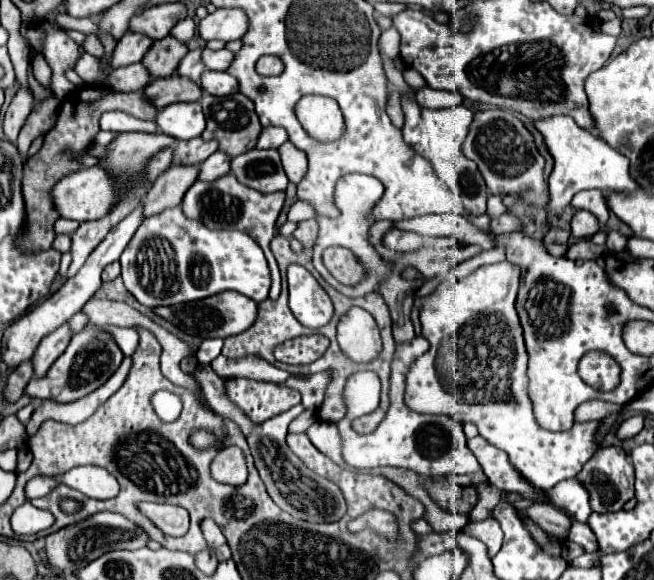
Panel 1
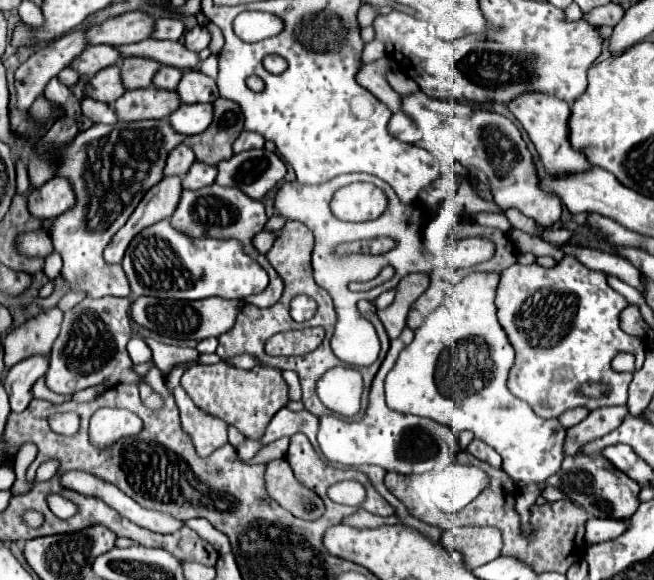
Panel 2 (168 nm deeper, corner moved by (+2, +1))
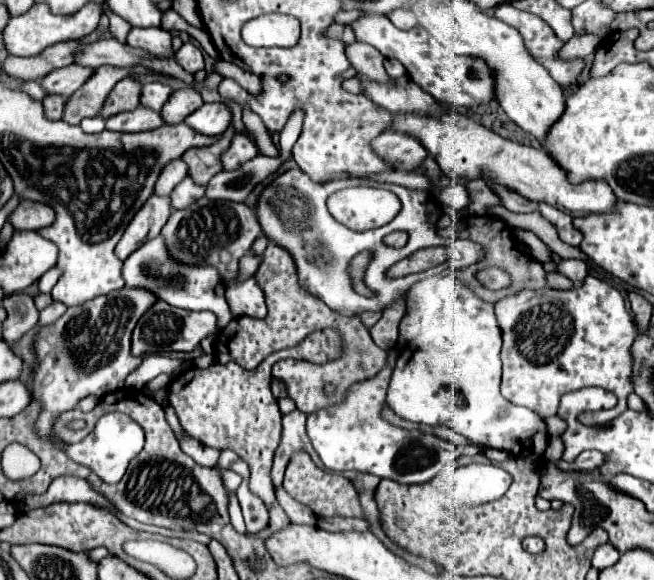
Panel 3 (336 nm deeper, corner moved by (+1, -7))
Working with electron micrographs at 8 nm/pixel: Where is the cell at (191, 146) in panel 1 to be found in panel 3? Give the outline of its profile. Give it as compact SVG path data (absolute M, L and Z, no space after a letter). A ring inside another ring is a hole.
M180 158L174 160L174 162L170 162L170 164L166 164L166 168L162 168L162 172L160 172L158 184L154 186L154 194L156 194L156 196L168 196L168 194L172 192L172 188L174 188L180 180L186 178L186 174L188 174L186 164L184 164Z

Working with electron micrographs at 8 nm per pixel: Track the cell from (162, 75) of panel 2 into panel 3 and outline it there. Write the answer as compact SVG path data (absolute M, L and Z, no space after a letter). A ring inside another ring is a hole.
M152 82L152 84L146 84L142 88L142 96L140 96L140 104L144 108L154 108L156 112L162 110L162 106L166 104L166 100L170 98L172 94L172 88L166 86L166 84L160 84L160 82Z

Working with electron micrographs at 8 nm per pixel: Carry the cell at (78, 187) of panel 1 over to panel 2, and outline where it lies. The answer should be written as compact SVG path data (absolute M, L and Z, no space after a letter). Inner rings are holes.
M63 176L51 178L29 196L29 212L39 220L57 218L73 208L73 204L77 204L73 184Z

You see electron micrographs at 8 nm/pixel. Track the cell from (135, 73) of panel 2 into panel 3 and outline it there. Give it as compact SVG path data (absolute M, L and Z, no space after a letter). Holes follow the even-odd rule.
M126 76L124 80L120 80L114 90L110 92L110 96L106 98L106 104L102 106L102 118L110 118L118 112L126 112L126 110L134 110L140 106L140 84L134 82L130 76Z

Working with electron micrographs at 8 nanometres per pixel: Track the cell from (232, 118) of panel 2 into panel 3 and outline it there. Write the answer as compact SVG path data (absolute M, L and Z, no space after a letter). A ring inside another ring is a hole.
M230 126L222 140L218 140L212 146L206 148L190 148L182 160L188 166L188 176L196 182L196 184L206 184L214 174L218 174L222 170L222 162L220 162L220 154L230 146L230 140L234 136L234 128Z

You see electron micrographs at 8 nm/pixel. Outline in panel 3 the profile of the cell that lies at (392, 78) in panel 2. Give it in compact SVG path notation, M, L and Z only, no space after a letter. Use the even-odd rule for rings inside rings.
M354 42L346 48L346 58L350 60L352 68L356 68L356 72L364 78L372 78L378 82L390 82L390 76L386 74L382 62L384 56L380 56L380 52L376 48L372 48L370 44L362 44L362 42Z

